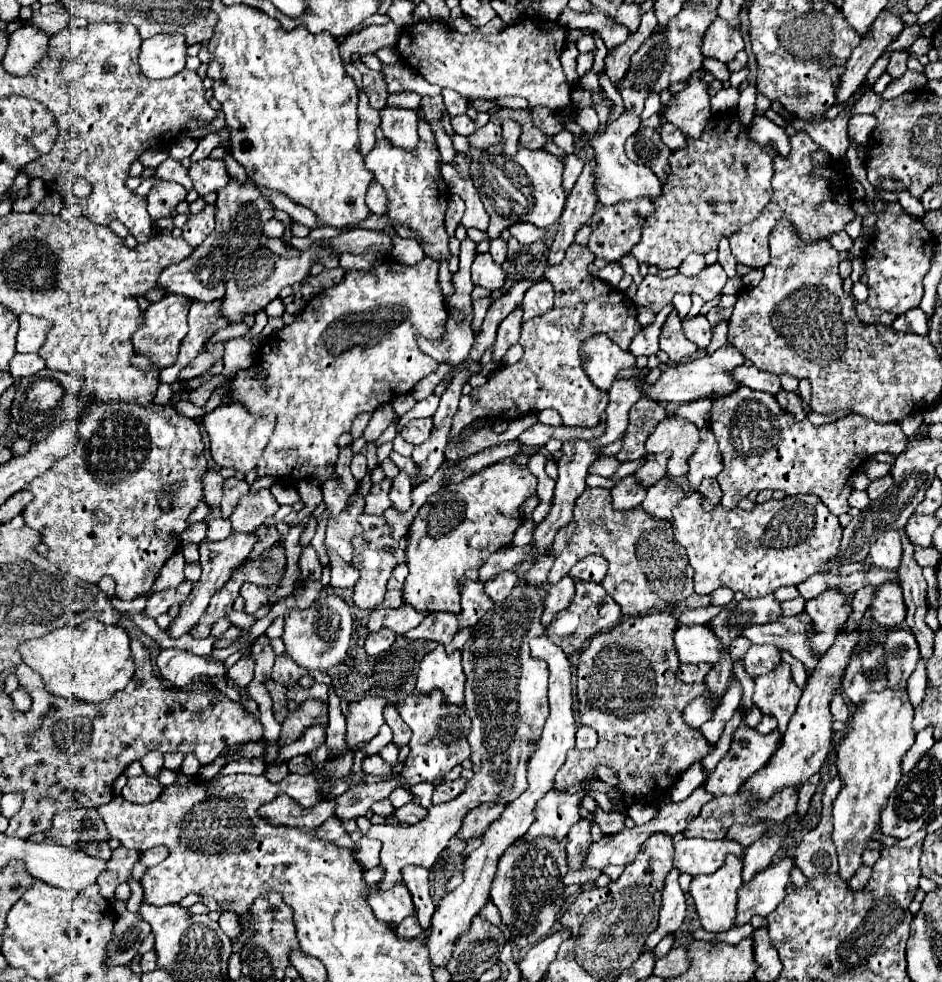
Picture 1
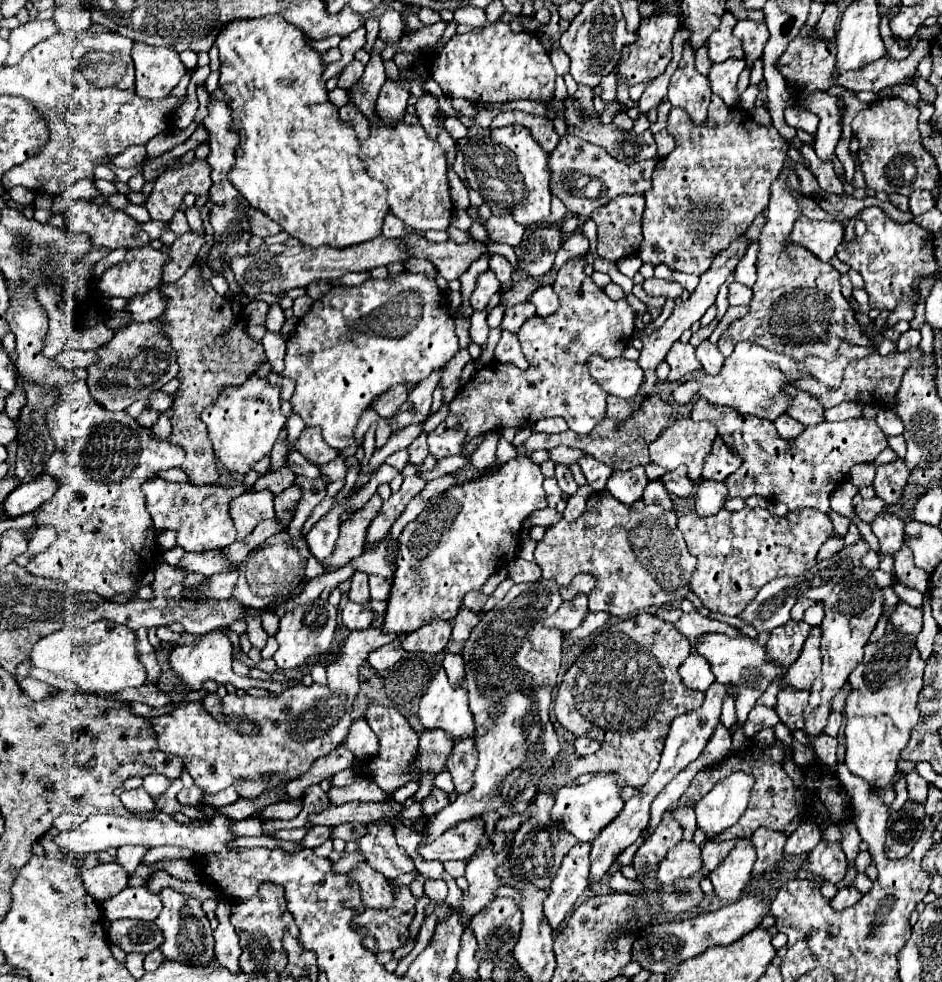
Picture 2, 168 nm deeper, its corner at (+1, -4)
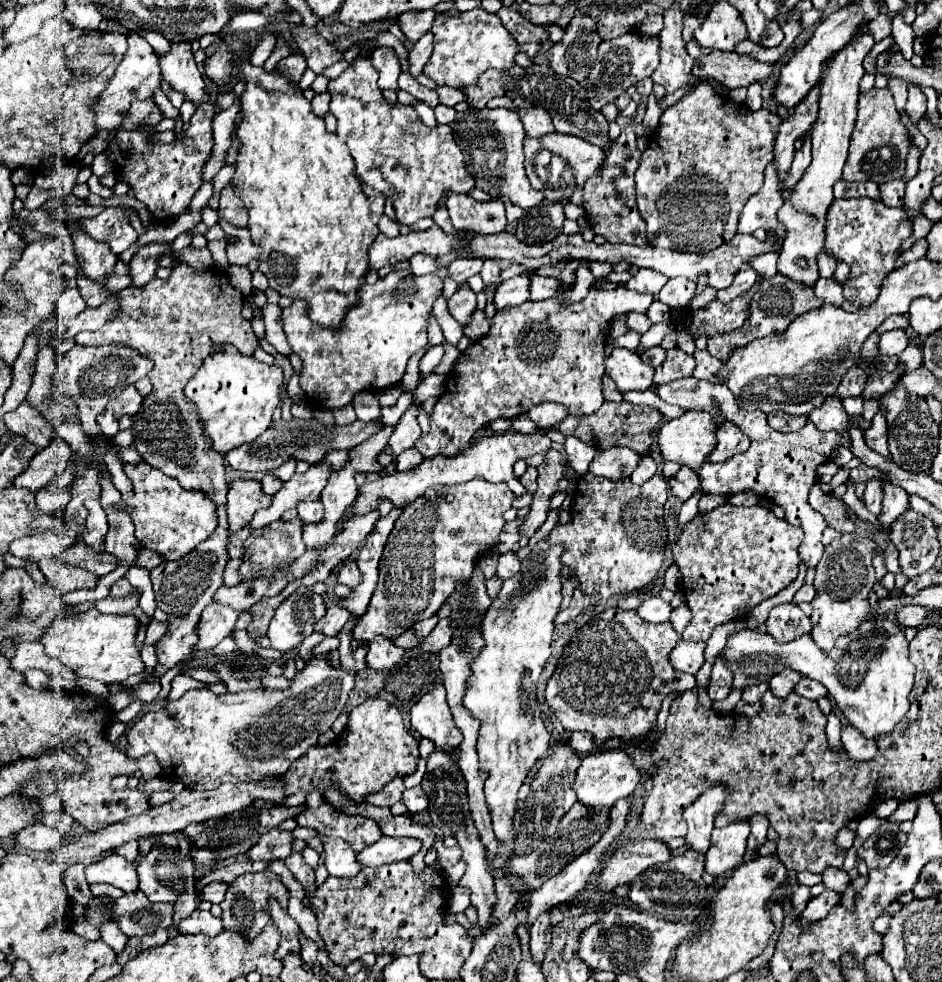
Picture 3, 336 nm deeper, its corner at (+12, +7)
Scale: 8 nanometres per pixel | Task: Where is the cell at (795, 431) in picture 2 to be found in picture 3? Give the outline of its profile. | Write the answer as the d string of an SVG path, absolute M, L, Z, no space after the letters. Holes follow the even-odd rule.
M778 411L778 413L770 413L770 415L768 415L768 425L770 425L772 429L776 429L776 431L792 433L792 431L800 431L800 429L806 425L806 417Z

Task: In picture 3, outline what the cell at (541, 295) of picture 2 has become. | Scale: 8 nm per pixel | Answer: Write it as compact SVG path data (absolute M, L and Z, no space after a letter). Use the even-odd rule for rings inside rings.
M530 277L530 301L544 301L556 293L560 283L554 277Z

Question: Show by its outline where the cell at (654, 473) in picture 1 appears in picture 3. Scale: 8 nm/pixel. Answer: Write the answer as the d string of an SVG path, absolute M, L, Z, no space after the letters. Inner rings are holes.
M680 467L680 471L668 479L668 485L676 497L686 501L688 497L692 497L692 493L696 489L700 489L700 479L698 479L696 471L692 471L688 467Z

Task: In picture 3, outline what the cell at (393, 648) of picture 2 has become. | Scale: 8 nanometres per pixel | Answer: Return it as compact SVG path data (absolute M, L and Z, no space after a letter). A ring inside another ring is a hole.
M374 637L374 641L370 641L368 645L368 655L366 655L366 663L368 667L380 671L380 669L390 669L394 667L404 655L404 649L396 647L388 637Z

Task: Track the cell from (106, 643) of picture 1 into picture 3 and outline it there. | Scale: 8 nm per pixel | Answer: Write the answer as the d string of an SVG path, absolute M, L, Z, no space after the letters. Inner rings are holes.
M88 609L78 615L68 615L56 619L40 643L48 657L58 659L74 671L76 677L98 679L102 683L126 681L130 675L136 675L144 669L140 651L134 647L134 637L138 631L138 619L132 615L104 615L98 609Z

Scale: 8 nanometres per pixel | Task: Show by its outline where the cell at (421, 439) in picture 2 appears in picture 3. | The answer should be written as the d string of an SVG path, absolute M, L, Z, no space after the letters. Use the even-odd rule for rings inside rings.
M410 447L410 449L406 449L404 453L400 453L396 457L396 467L398 467L398 471L408 471L408 469L414 469L422 459L424 457L420 455L420 451L416 451L414 447Z

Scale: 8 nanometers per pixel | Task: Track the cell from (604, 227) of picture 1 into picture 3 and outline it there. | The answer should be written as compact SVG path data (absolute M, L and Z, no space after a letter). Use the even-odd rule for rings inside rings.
M642 101L636 109L634 119L628 123L626 129L622 129L620 137L616 139L616 145L610 149L604 161L602 175L594 175L584 185L584 209L586 219L596 235L606 237L610 243L628 243L628 245L648 245L646 237L646 223L640 217L636 209L636 189L634 189L634 173L638 169L640 151L636 147L636 133L634 127L638 127L644 119L646 101Z

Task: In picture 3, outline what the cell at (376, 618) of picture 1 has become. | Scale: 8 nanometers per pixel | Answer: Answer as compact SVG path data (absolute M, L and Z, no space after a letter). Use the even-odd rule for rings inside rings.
M322 653L312 657L286 689L254 689L224 695L214 695L210 689L192 689L180 699L168 701L166 707L142 715L128 733L126 753L130 757L154 753L164 769L164 777L172 777L172 781L184 775L196 775L198 783L194 789L216 789L222 783L258 781L264 775L286 773L290 765L310 747L318 745L318 737L332 727L348 701L352 687L354 671L334 667L330 663L330 653Z

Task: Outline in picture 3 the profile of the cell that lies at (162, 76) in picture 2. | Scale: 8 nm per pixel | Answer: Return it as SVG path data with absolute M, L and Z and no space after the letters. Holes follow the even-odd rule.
M130 33L128 35L128 49L124 53L122 63L118 65L114 77L110 79L106 91L100 95L98 103L96 103L96 125L104 131L112 131L118 129L118 125L122 123L120 113L130 109L130 103L134 99L146 99L152 97L154 91L160 87L162 81L162 73L160 73L160 57L154 53L154 49L150 47L150 43L138 35L138 33Z

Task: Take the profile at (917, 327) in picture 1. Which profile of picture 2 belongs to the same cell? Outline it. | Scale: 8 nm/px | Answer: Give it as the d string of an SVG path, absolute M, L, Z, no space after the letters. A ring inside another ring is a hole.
M907 330L905 334L901 334L901 338L899 338L899 342L897 342L897 352L907 352L909 348L913 348L913 346L917 346L919 344L919 340L921 340L921 334L919 334L919 330Z

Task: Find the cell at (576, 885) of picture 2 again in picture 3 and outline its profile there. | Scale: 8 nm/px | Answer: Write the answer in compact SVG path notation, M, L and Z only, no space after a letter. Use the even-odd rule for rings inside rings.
M550 909L540 913L540 917L532 923L530 927L530 951L532 951L532 957L536 963L542 963L544 959L544 953L550 945L550 933L552 933L552 925L550 925Z

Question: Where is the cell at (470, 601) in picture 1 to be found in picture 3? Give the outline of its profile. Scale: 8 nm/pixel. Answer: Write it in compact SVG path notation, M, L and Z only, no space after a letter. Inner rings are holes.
M446 617L446 619L438 621L434 631L422 641L420 647L428 653L438 653L446 645L450 645L450 641L452 641L452 621Z

